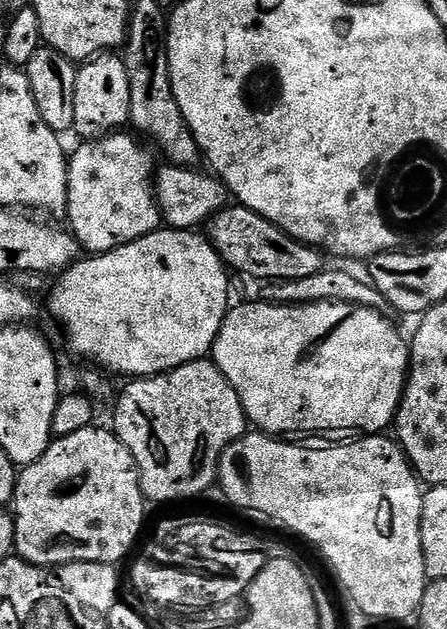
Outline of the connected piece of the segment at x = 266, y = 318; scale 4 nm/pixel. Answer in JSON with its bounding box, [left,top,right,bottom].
[211,300,410,436]

